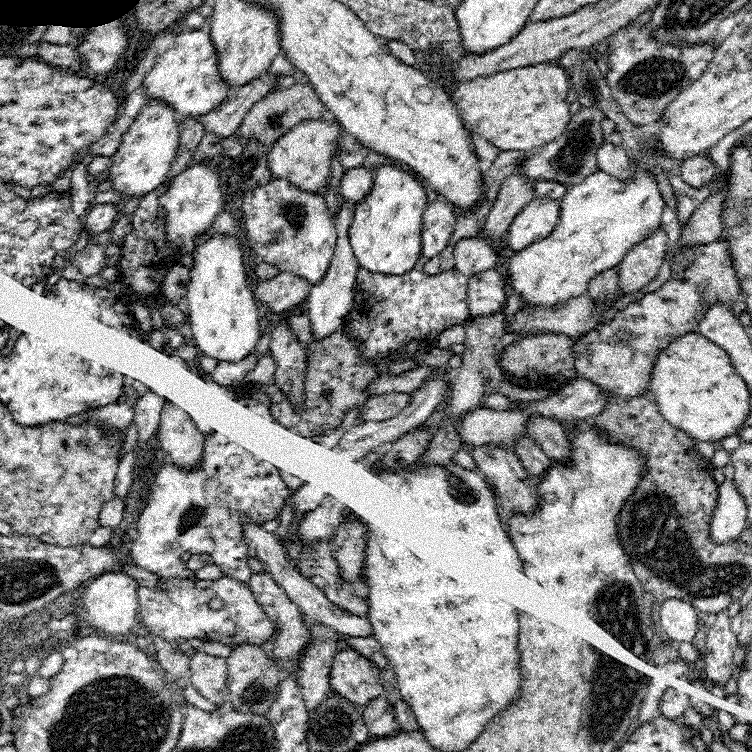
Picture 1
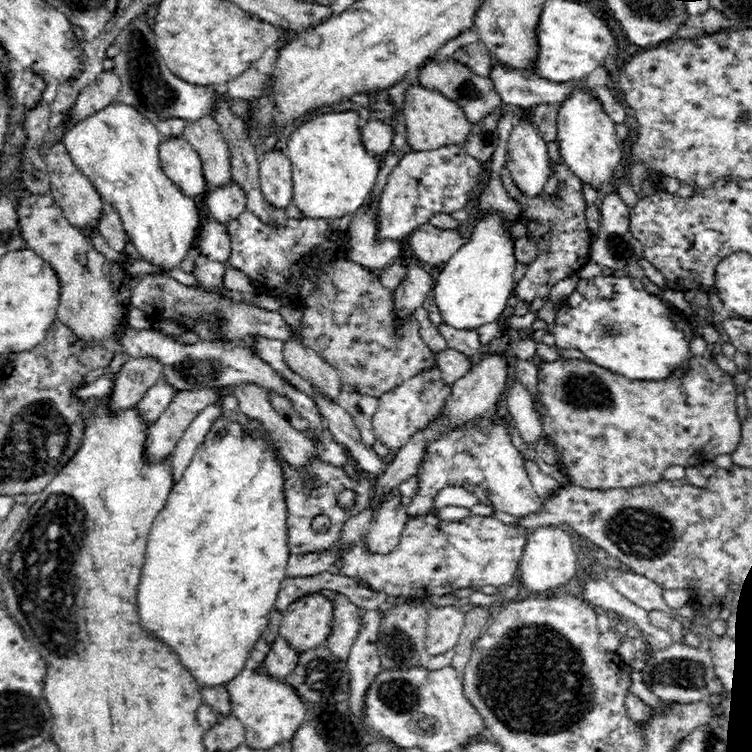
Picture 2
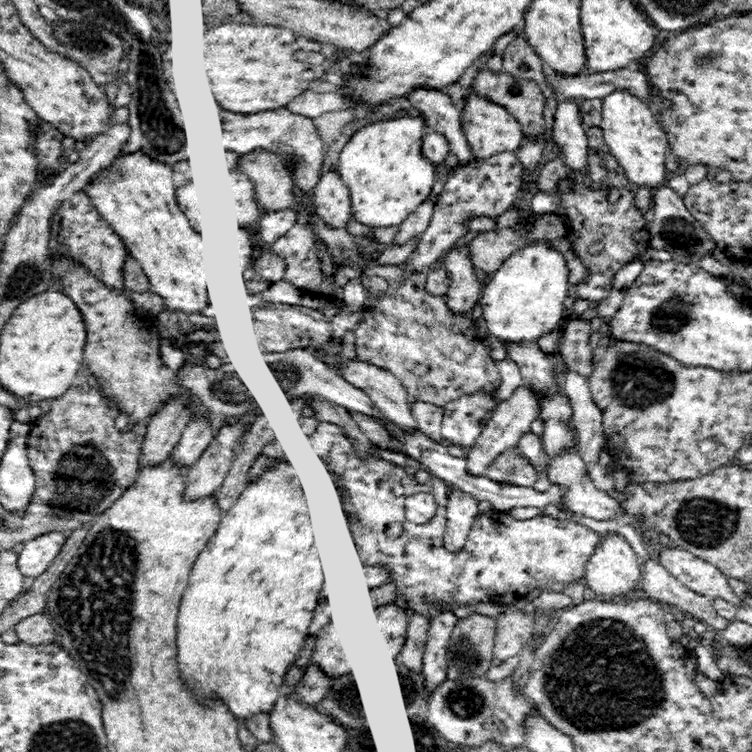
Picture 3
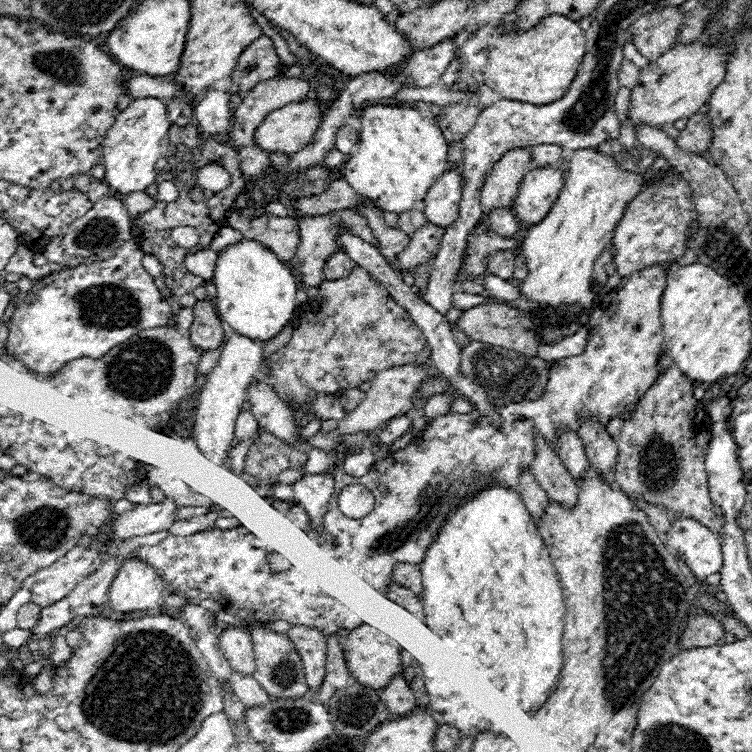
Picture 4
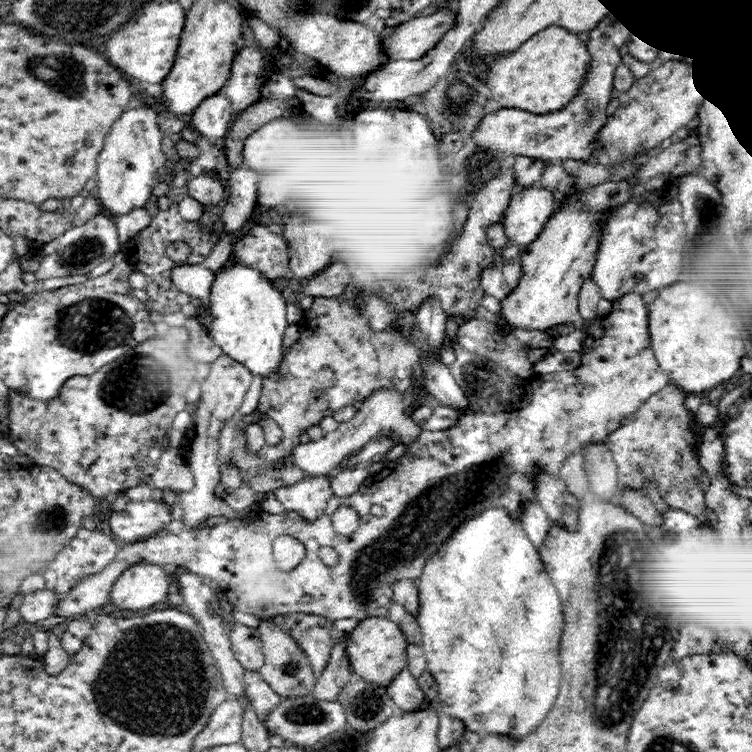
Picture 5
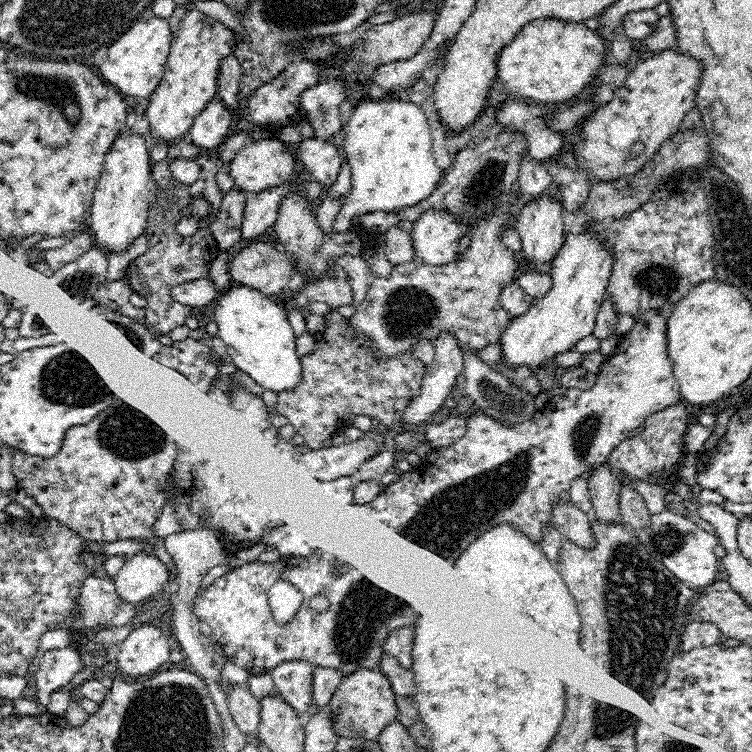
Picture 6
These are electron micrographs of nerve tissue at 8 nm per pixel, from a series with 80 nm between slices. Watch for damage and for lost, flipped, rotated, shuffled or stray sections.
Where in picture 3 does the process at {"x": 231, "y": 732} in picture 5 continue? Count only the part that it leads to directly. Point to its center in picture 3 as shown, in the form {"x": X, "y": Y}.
{"x": 551, "y": 748}

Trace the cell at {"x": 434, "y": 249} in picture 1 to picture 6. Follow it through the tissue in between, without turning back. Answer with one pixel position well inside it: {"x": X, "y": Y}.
{"x": 436, "y": 236}

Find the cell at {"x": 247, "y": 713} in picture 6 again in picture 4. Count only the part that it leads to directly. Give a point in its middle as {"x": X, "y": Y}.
{"x": 237, "y": 646}

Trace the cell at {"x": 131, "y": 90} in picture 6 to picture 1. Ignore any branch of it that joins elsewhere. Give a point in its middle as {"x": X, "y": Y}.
{"x": 186, "y": 75}

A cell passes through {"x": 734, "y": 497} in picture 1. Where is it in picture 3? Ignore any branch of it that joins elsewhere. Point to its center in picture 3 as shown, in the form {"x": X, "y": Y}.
{"x": 14, "y": 480}

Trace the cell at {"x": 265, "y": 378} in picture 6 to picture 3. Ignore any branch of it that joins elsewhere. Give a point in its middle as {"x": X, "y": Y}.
{"x": 524, "y": 300}

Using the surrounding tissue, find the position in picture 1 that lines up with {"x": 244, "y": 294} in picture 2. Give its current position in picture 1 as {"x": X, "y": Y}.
{"x": 446, "y": 351}

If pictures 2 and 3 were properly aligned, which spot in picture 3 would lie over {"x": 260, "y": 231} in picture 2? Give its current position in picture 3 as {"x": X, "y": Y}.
{"x": 312, "y": 244}

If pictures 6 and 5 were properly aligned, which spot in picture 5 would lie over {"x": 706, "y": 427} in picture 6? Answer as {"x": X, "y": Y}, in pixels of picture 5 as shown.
{"x": 703, "y": 413}

